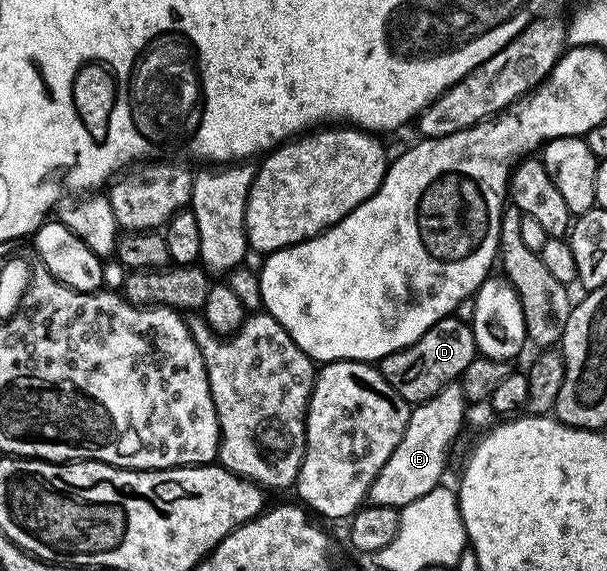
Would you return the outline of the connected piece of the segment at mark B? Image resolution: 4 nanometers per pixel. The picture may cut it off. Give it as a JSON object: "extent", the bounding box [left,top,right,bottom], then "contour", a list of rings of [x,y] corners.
{"extent":[369,381,466,509],"contour":[[[458,381],[449,383],[428,401],[417,404],[408,417],[400,445],[392,449],[392,457],[384,461],[384,469],[380,469],[380,473],[376,473],[376,481],[372,481],[369,502],[401,509],[404,505],[412,505],[412,501],[419,497],[424,497],[424,493],[432,493],[432,489],[443,482],[446,458],[450,455],[454,438],[462,431],[466,410],[466,395]]]}

